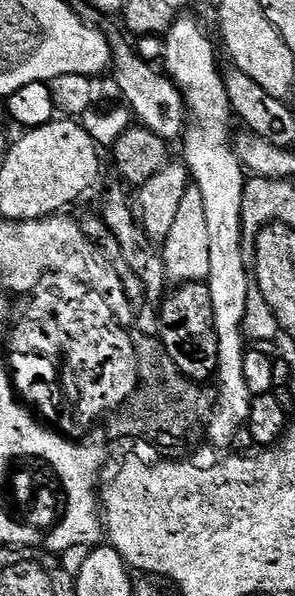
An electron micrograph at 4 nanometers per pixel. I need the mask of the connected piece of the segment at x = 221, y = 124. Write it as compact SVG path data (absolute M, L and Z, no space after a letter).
M186 18L175 19L173 26L164 34L166 42L162 68L165 75L179 88L192 119L193 127L185 133L182 140L182 160L188 167L191 181L202 194L204 214L208 221L208 283L212 294L214 329L218 335L218 370L217 400L205 439L218 448L230 450L233 449L236 430L243 425L249 425L254 401L248 382L244 378L244 358L248 351L248 341L242 334L248 294L252 287L248 256L247 253L246 256L242 253L243 194L247 179L241 160L233 149L229 122L232 120L232 111L220 66L216 64L214 46L198 23L182 19Z

